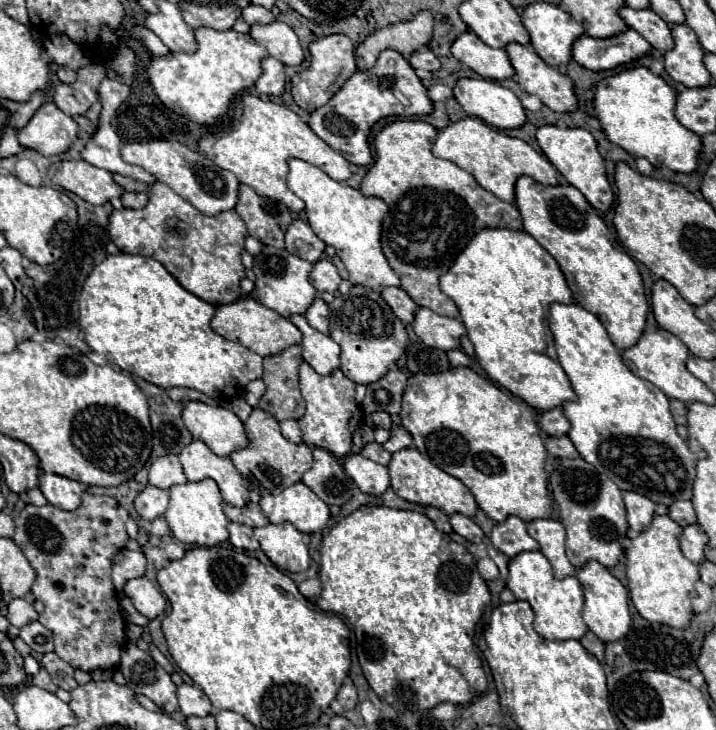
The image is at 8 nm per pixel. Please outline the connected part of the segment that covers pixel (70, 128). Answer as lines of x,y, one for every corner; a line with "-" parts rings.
44,103
24,129
18,131
22,147
42,155
58,155
70,149
78,137
78,123
62,113
54,103

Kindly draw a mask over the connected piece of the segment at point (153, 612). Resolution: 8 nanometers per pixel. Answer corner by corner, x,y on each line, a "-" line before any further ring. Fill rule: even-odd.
146,577
130,579
124,585
124,593
132,599
134,607
150,621
166,611
166,597

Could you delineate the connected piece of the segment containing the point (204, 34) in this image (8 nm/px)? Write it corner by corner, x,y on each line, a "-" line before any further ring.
200,27
196,29
196,41
196,53
168,53
152,59
148,75
154,93
170,111
200,125
216,125
228,113
234,95
258,81
262,75
260,63
268,57
268,51
250,35
234,29
216,31
210,27

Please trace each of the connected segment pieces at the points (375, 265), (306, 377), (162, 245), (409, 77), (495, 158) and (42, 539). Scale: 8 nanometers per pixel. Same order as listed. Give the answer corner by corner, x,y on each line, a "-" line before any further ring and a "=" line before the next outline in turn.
290,161
288,187
306,203
306,215
312,231
326,243
336,249
336,255
348,269
348,279
356,287
370,291
382,291
390,285
400,285
400,277
392,271
386,255
382,253
382,219
388,213
388,205
376,197
364,197
358,189
352,189
346,183
336,183
322,169
302,161
=
308,363
300,365
300,391
306,399
306,415
300,419
304,443
330,451
334,457
344,457
352,449
352,433
362,423
362,409
354,401
356,383
340,369
328,377
318,375
=
154,183
150,185
148,191
148,205
144,209
120,209
112,211
110,215
110,237
116,243
116,247
124,253
134,253
134,255
144,255
160,261
166,271
190,293
196,297
212,303
212,305
226,305
234,303
240,299
240,281
244,279
244,265
242,265
242,251
244,251
244,241
246,241
246,227
240,215
236,211
226,211
216,217
206,217
196,207
192,207
188,201
180,199
168,185
164,183
=
386,49
380,53
372,69
356,71
324,107
316,109
308,125
344,159
354,165
368,165
372,161
372,149
368,143
372,125
386,117
430,115
434,111
434,103
428,99
426,91
428,89
410,63
398,51
=
466,117
458,123
450,123
446,129
438,131
438,139
432,147
432,153
440,159
456,163
460,169
468,171
480,187
494,193
498,199
506,203
514,203
514,187
516,179
522,175
530,175
542,185
558,185
556,167
536,149
532,149
526,141
508,137
494,127
486,125
476,117
=
82,493
82,505
74,511
64,511
64,509
58,509
58,507
52,507
52,505
42,505
42,507
36,507
36,505
26,505
20,515
16,517
16,535
14,535
14,543
22,549
22,553
26,555
26,559
30,561
30,565
34,567
36,571
36,581
32,585
32,593
36,595
38,601
44,603
44,611
40,613
38,621
48,627
52,631
52,639
54,639
54,653
58,657
62,657
66,663
70,663
74,669
82,669
82,671
96,671
96,669
116,669
118,663
120,663
120,653
124,649
124,629
126,629
126,621
122,617
122,611
120,611
120,603
118,603
118,597
116,597
116,591
114,591
114,585
112,585
112,579
110,579
110,571
112,571
112,557
124,549
126,541
130,539
128,533
126,533
126,523
128,519
128,511
114,499
114,497
108,497
108,495
90,495
90,493

